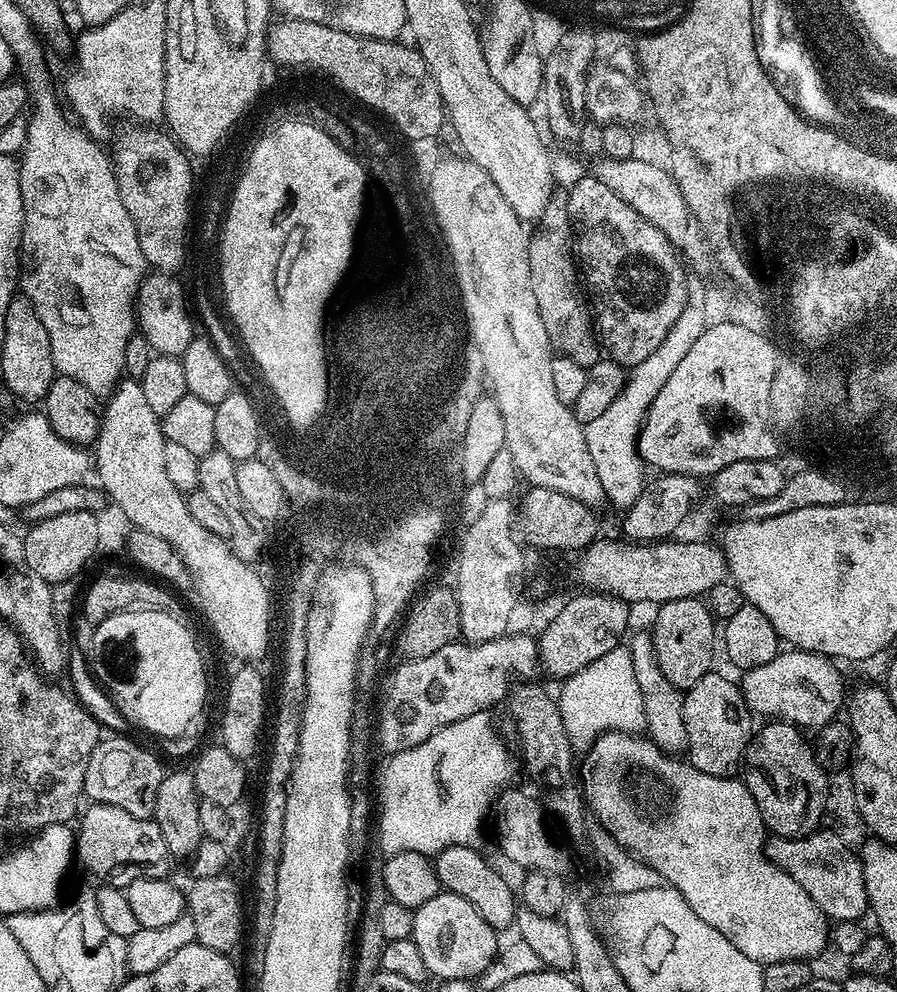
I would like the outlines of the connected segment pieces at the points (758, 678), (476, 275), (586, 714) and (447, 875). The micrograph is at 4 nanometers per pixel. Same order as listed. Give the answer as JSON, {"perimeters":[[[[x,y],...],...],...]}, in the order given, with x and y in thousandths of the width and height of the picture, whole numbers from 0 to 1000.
{"perimeters":[[[[871,655],[863,663],[858,663],[858,667],[854,667],[854,671],[835,673],[826,680],[829,682],[824,682],[825,699],[834,710],[835,718],[844,723],[856,722],[852,724],[864,724],[870,728],[886,730],[893,736],[909,736],[933,725],[935,718],[932,717],[935,714],[938,717],[943,710],[941,681],[931,672],[935,673],[924,662],[913,661],[911,657]]],[[[548,181],[540,183],[535,192],[535,202],[522,208],[493,208],[484,219],[484,225],[495,237],[495,246],[499,249],[499,258],[504,261],[506,285],[516,307],[516,321],[521,328],[524,347],[535,360],[540,370],[540,383],[548,390],[547,402],[552,403],[560,417],[562,430],[562,450],[573,462],[581,481],[590,489],[622,494],[650,508],[669,510],[676,501],[667,477],[662,474],[661,463],[653,452],[650,436],[651,428],[642,423],[642,416],[632,407],[628,407],[618,394],[618,384],[613,374],[613,365],[618,352],[604,329],[604,317],[600,317],[600,303],[595,301],[595,288],[591,288],[591,264],[589,260],[590,235],[584,234],[585,227],[573,216],[569,204],[560,200],[560,192],[551,188]]],[[[692,651],[680,655],[644,679],[631,683],[634,690],[647,690],[647,685],[660,685],[660,694],[664,694],[664,698],[660,698],[660,710],[651,710],[651,714],[642,718],[642,722],[647,722],[642,730],[647,730],[651,738],[660,738],[660,747],[664,746],[670,738],[677,737],[709,740],[709,730],[705,730],[705,726],[713,726],[713,718],[718,715],[716,698],[707,680],[706,664],[702,663],[699,652]]],[[[507,851],[485,860],[484,870],[491,894],[496,899],[505,899],[520,905],[520,909],[524,909],[524,913],[528,913],[528,917],[533,917],[533,921],[537,921],[537,925],[542,925],[542,929],[548,935],[570,936],[575,930],[576,900],[572,892],[570,895],[562,888],[561,881],[537,860],[531,858],[535,857],[527,852]]]]}

